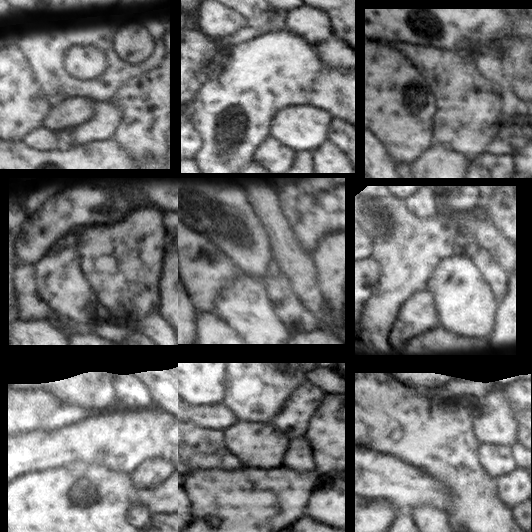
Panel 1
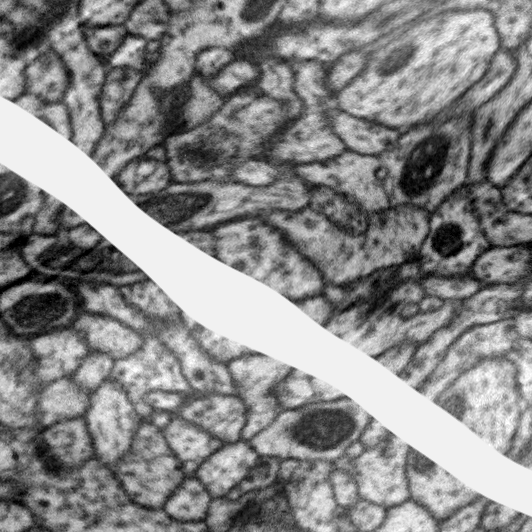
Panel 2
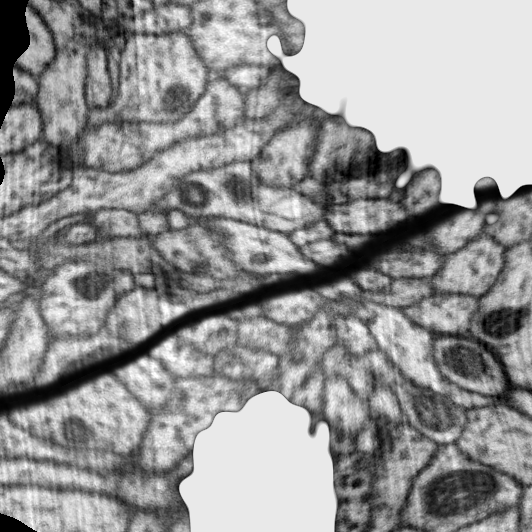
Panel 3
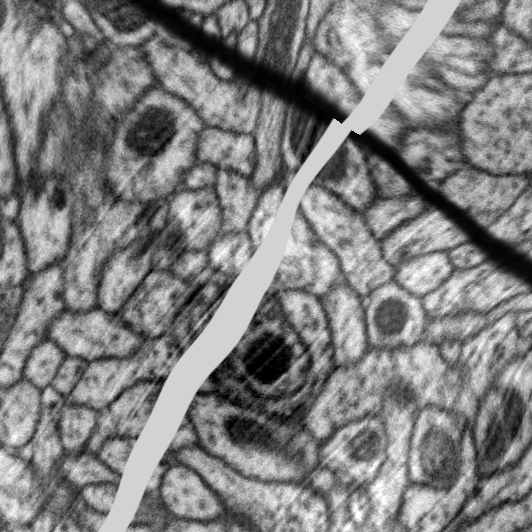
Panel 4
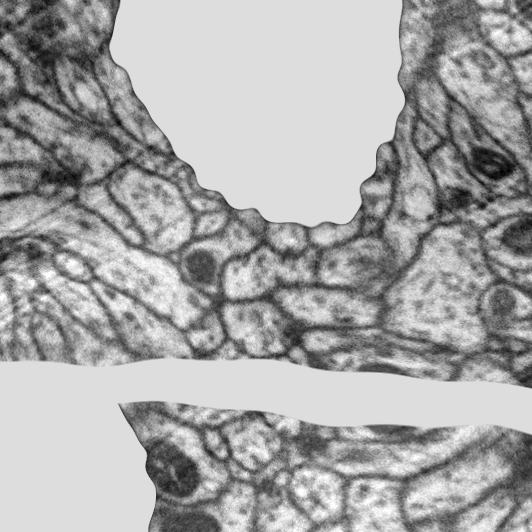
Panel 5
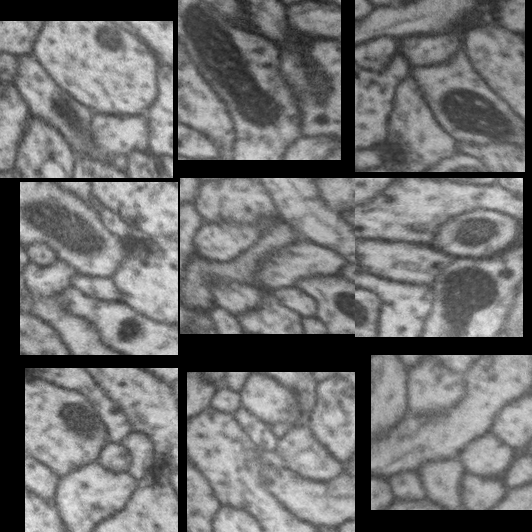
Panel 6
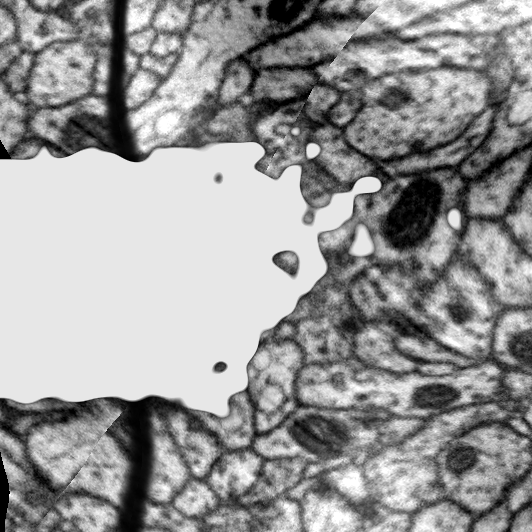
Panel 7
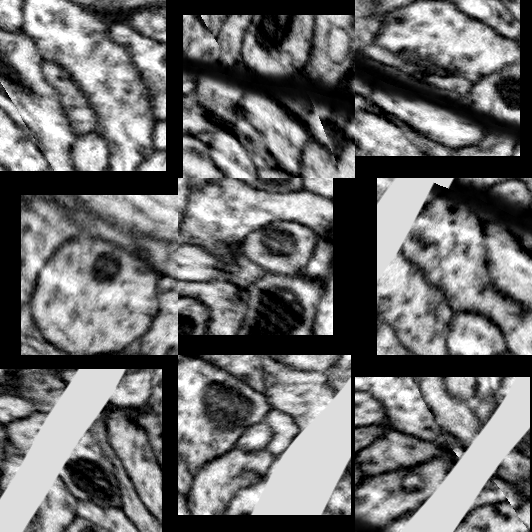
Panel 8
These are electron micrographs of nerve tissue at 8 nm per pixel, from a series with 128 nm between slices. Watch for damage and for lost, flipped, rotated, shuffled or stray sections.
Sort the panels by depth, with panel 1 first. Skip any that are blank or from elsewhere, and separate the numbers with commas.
1, 7, 2, 3, 6, 8, 4, 5

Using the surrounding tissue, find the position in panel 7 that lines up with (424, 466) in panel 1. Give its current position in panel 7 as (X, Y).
(233, 45)

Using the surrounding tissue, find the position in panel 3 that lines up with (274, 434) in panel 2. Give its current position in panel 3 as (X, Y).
(302, 221)

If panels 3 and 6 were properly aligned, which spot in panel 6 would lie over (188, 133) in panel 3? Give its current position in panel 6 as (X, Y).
(104, 387)

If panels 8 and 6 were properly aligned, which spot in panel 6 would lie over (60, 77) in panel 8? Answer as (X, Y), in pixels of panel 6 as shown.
(286, 88)

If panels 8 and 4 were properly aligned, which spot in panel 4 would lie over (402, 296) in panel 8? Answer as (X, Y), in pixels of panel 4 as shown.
(95, 111)

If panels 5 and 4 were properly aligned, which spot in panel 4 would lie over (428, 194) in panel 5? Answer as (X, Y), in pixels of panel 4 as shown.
(464, 334)

